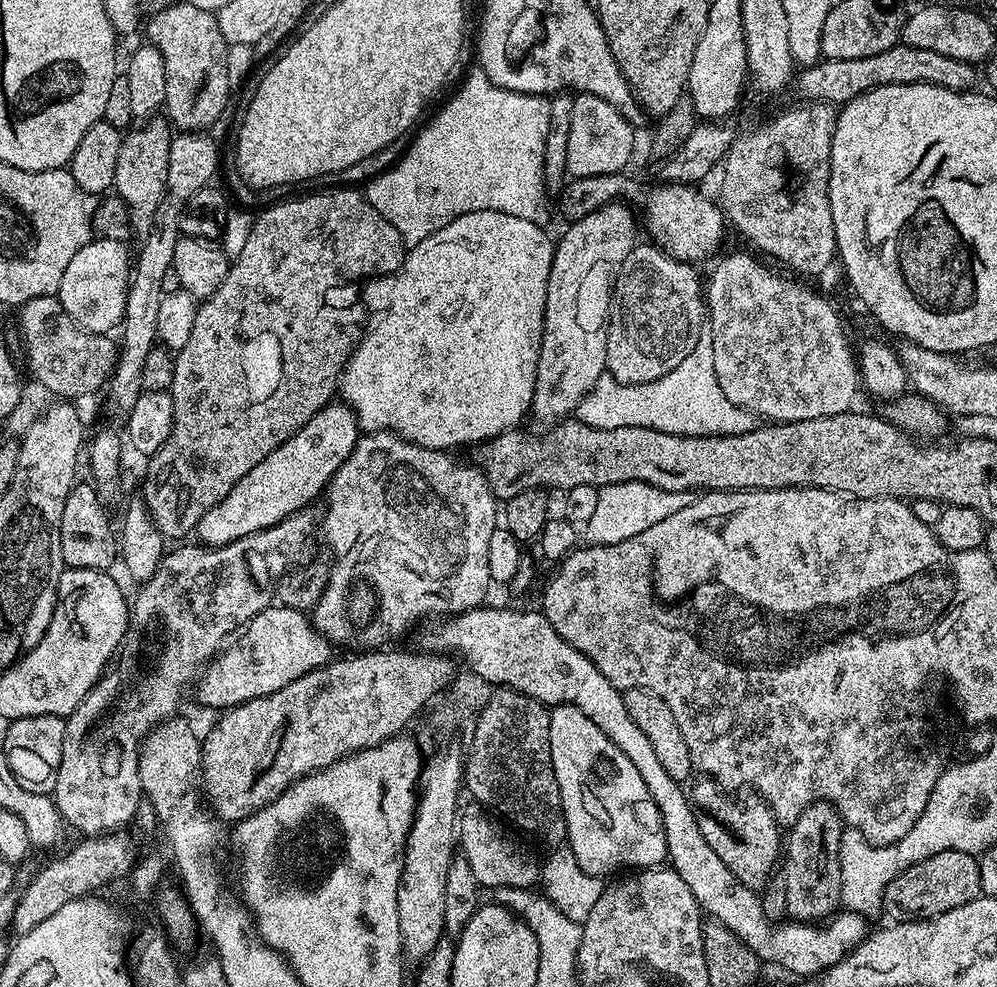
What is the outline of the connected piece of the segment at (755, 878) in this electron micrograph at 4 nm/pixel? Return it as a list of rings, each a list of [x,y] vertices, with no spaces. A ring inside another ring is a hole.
[[[700,778],[690,788],[692,813],[698,822],[698,830],[702,830],[702,838],[710,842],[710,850],[726,862],[730,874],[738,878],[746,887],[760,890],[772,876],[782,856],[782,832],[768,803],[759,795],[747,794],[741,800],[729,794],[711,778]],[[780,831],[780,832],[779,832]],[[776,864],[776,867],[774,867]]]

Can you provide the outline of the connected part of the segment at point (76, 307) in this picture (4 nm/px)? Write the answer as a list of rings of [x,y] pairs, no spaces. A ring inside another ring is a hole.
[[[93,239],[74,254],[62,274],[58,299],[73,324],[85,332],[108,334],[123,321],[130,283],[130,252],[128,256],[122,245],[119,239]]]

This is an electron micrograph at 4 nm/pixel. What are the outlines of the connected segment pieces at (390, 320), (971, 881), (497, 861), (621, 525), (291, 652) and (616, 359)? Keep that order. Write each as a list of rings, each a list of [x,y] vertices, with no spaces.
[[[474,210],[470,214],[454,218],[454,222],[442,226],[442,230],[430,234],[430,238],[422,238],[422,242],[411,245],[397,272],[375,277],[363,285],[362,303],[371,313],[370,327],[360,337],[360,343],[348,357],[348,364],[340,375],[338,392],[343,403],[352,409],[357,425],[364,432],[394,432],[411,444],[423,448],[456,450],[459,444],[476,446],[519,425],[516,423],[526,416],[532,407],[540,339],[544,333],[546,286],[554,251],[553,237],[548,237],[544,230],[539,224],[526,222],[526,218],[514,218],[514,214],[502,214],[498,210]]]
[[[942,850],[942,854],[934,854],[934,858],[926,858],[926,862],[912,864],[884,891],[883,915],[892,922],[909,920],[929,920],[938,914],[946,914],[946,910],[958,910],[958,906],[966,906],[966,902],[974,902],[981,895],[980,862],[977,857],[962,850]]]
[[[469,803],[469,808],[458,816],[458,848],[473,872],[473,878],[481,889],[532,888],[537,883],[541,865],[516,840],[511,840],[491,815],[479,804]]]
[[[622,482],[614,486],[599,489],[598,506],[587,524],[583,525],[582,536],[589,545],[617,544],[634,534],[642,534],[642,530],[650,530],[654,522],[662,522],[662,518],[670,518],[670,514],[678,514],[682,506],[690,506],[694,499],[691,492],[667,492],[642,482]]]
[[[263,608],[246,626],[247,632],[248,640],[241,644],[229,643],[199,673],[194,684],[198,703],[219,710],[237,708],[239,704],[254,698],[274,694],[282,690],[282,686],[290,686],[290,682],[310,674],[315,668],[321,668],[334,656],[333,645],[329,644],[321,632],[316,631],[311,619],[293,608]]]
[[[644,242],[637,243],[636,247],[630,250],[626,262],[622,262],[620,272],[616,275],[616,287],[612,293],[612,307],[608,314],[608,333],[606,334],[606,362],[608,363],[606,372],[618,382],[621,384],[654,382],[654,378],[662,378],[662,374],[670,374],[670,370],[674,370],[674,366],[678,366],[678,362],[682,362],[682,358],[686,358],[686,354],[690,354],[690,350],[694,350],[694,346],[706,326],[706,292],[702,287],[702,276],[700,280],[700,276],[695,270],[697,269],[691,263],[678,261],[648,242],[646,244]]]

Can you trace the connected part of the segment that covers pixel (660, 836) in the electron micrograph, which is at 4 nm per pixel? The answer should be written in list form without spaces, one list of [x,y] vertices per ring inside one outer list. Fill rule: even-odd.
[[[557,704],[549,711],[550,718],[550,758],[556,785],[560,791],[560,801],[564,811],[564,821],[568,827],[567,847],[571,848],[578,866],[591,876],[607,877],[607,872],[624,870],[643,870],[663,865],[668,860],[668,847],[658,806],[642,782],[634,762],[582,714],[569,704]]]

